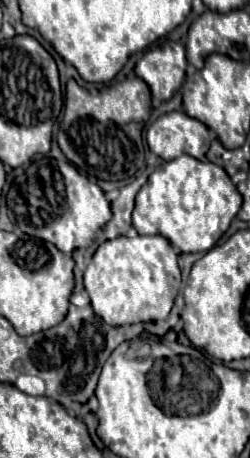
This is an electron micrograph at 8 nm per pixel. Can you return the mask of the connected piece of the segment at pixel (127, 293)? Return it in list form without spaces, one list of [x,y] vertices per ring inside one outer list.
[[[119,236],[115,240],[103,242],[93,254],[91,264],[85,270],[85,290],[89,292],[91,306],[97,316],[101,316],[111,326],[165,320],[171,312],[175,296],[181,284],[181,270],[177,266],[177,250],[163,236]]]

